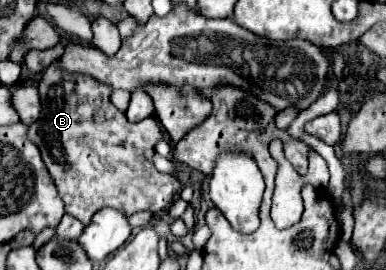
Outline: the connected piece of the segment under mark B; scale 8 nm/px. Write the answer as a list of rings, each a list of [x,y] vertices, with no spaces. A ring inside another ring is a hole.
[[[52,62],[40,82],[38,82],[38,92],[40,92],[40,102],[42,102],[42,112],[40,118],[28,128],[28,138],[40,148],[42,160],[50,172],[50,176],[56,182],[56,188],[60,192],[60,198],[66,204],[66,214],[74,216],[80,220],[84,226],[88,226],[90,218],[100,210],[100,208],[114,208],[122,210],[124,214],[134,214],[140,210],[148,210],[152,214],[160,214],[166,210],[178,190],[182,188],[180,180],[170,174],[160,174],[154,164],[154,146],[162,138],[160,126],[156,118],[146,118],[136,124],[128,122],[126,114],[120,112],[112,102],[110,102],[110,88],[104,84],[98,84],[94,78],[86,74],[72,74],[64,72],[58,68],[58,62]]]

